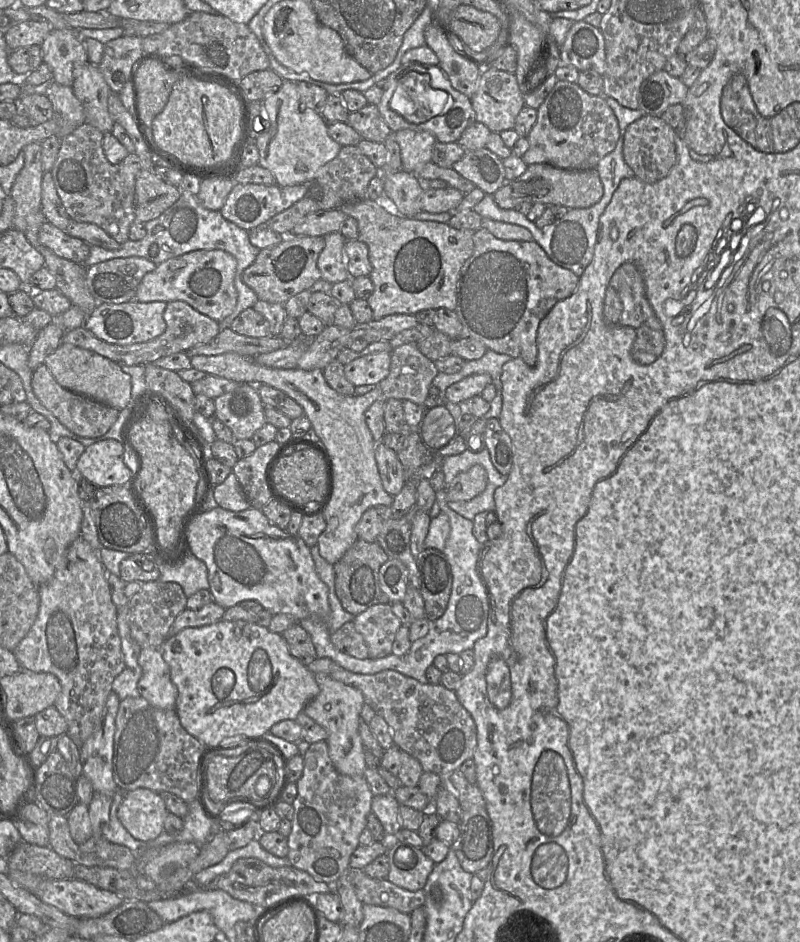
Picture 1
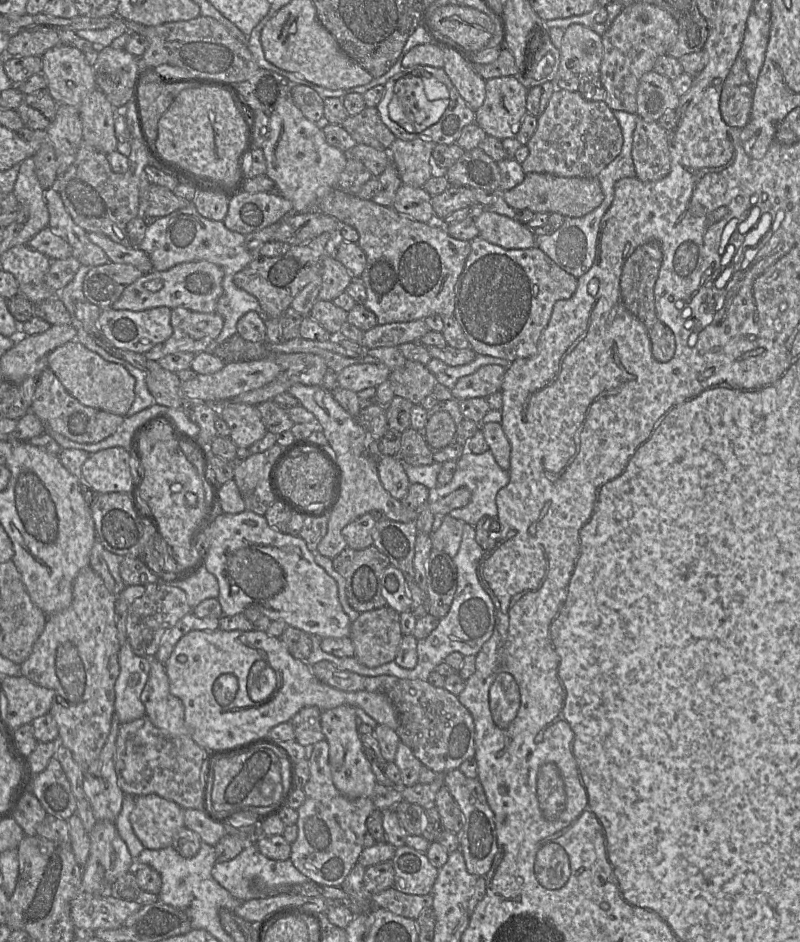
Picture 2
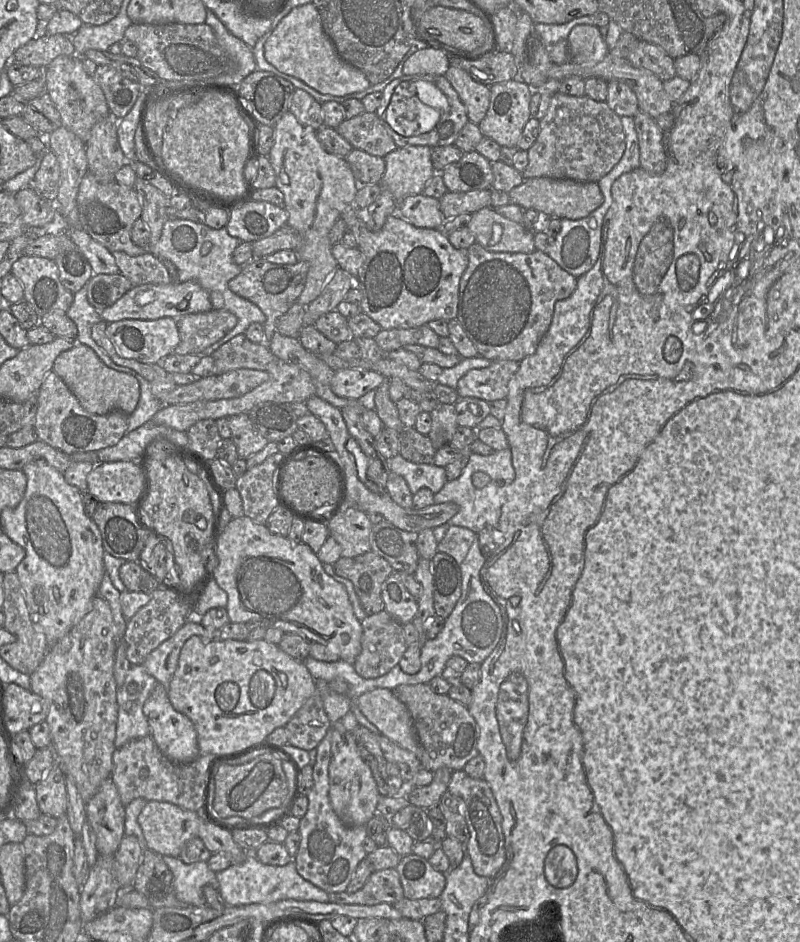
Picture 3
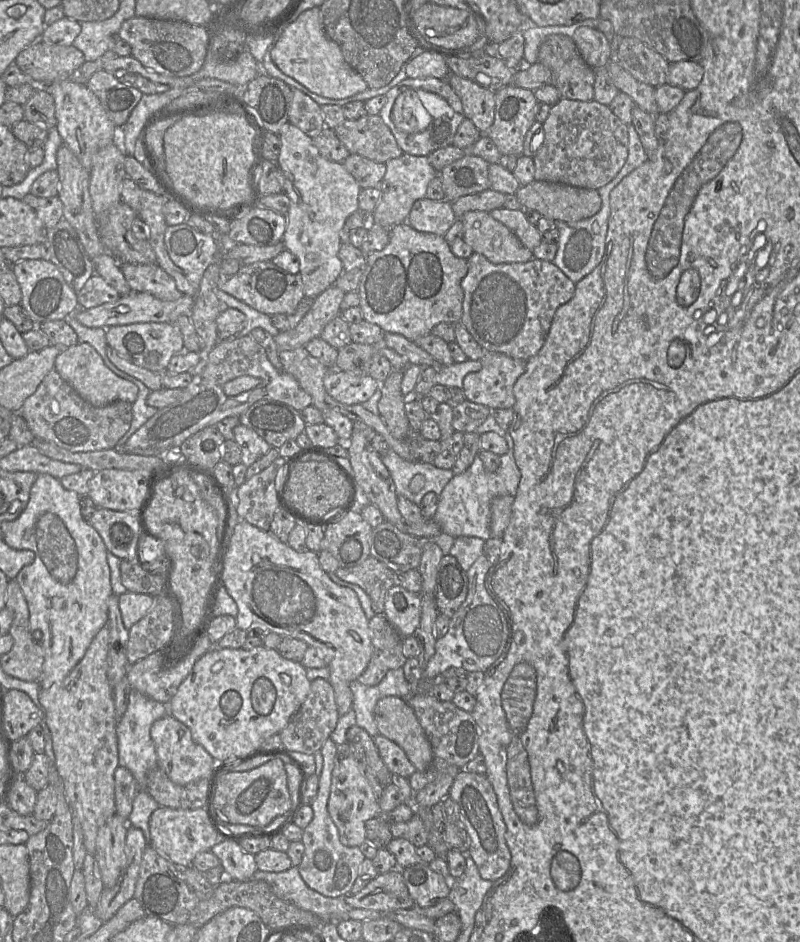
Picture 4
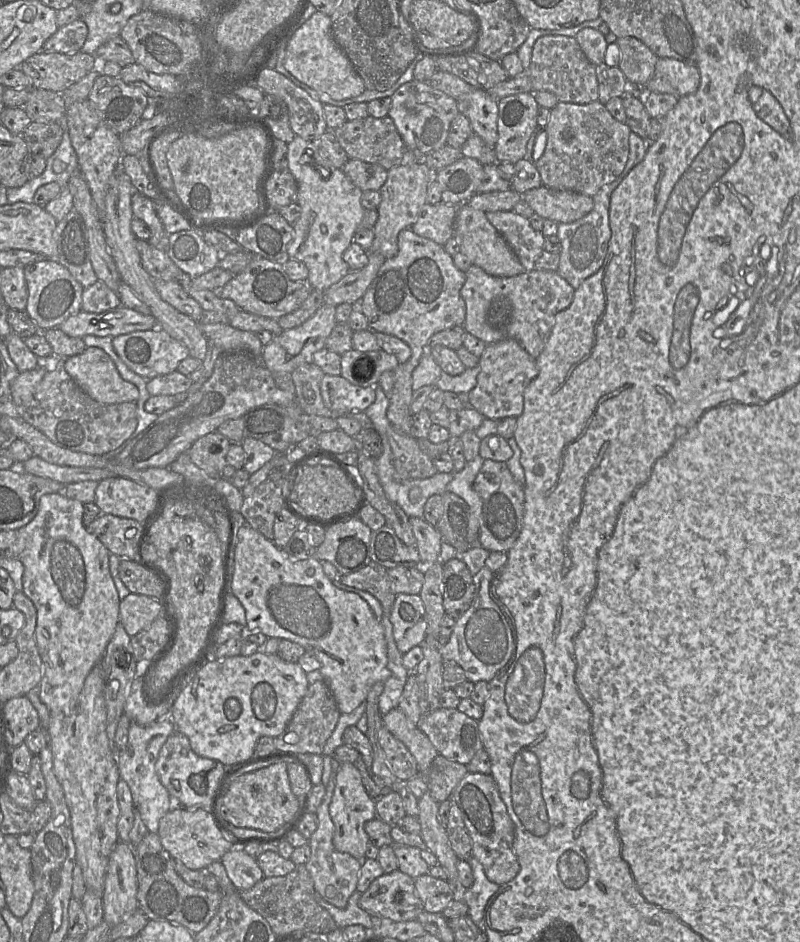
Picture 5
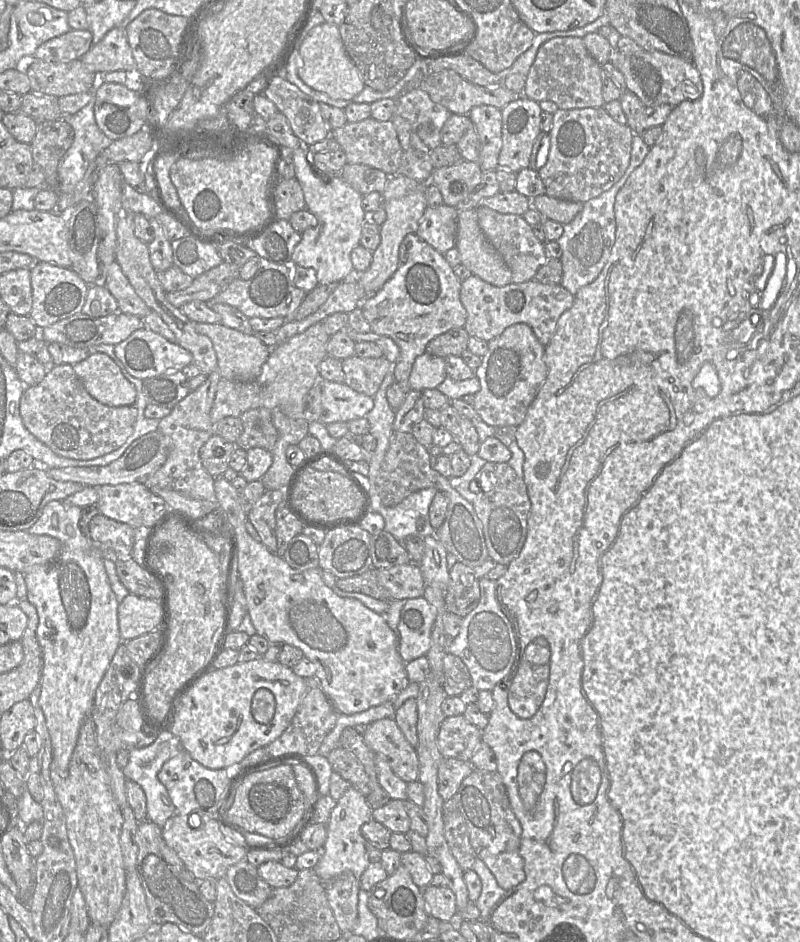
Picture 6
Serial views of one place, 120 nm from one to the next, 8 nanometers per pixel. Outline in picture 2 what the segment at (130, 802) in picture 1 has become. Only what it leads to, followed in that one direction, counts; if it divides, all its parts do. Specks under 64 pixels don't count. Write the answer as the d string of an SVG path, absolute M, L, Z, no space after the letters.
M156 794L137 796L129 816L132 828L147 849L172 846L177 831L184 826L184 809Z

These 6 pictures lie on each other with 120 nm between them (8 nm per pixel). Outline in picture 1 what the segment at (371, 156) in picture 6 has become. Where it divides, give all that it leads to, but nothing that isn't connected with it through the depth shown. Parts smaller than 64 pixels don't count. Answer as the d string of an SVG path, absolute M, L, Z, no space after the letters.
M370 103L355 112L350 112L347 123L359 133L362 139L372 142L384 143L392 133L378 106Z

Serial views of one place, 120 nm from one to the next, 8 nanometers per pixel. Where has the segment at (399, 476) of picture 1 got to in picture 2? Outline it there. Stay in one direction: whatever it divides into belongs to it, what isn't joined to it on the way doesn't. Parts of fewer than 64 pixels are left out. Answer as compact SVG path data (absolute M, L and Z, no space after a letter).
M383 455L377 462L377 468L383 487L392 497L403 499L411 484L399 457Z

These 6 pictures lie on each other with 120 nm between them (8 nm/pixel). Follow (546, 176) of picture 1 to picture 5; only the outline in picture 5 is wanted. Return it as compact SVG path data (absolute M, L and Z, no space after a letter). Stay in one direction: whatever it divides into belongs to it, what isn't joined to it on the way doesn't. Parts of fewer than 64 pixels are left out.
M544 185L522 194L533 211L545 219L557 223L571 223L587 215L594 206L591 196L568 191L555 190Z

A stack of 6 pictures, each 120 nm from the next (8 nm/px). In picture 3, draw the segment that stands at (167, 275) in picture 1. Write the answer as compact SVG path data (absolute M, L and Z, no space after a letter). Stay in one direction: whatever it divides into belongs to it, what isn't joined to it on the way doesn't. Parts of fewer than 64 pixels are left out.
M172 281L169 284L143 284L128 290L113 305L100 312L103 321L110 323L123 319L156 320L171 317L174 320L184 315L208 312L212 309L209 294L197 282Z

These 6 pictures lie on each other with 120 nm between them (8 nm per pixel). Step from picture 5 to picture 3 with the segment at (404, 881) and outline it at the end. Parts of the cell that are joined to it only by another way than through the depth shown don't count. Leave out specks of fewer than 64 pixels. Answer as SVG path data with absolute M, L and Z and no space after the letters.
M396 869L374 871L365 885L353 894L328 893L329 903L339 905L393 905L404 899L404 891Z

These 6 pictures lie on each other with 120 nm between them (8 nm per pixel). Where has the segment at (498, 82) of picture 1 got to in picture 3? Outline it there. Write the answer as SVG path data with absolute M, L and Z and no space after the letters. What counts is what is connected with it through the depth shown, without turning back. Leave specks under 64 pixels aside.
M519 78L490 86L490 104L483 120L478 124L484 137L490 138L501 147L517 147L522 131L531 118L530 100L532 88Z

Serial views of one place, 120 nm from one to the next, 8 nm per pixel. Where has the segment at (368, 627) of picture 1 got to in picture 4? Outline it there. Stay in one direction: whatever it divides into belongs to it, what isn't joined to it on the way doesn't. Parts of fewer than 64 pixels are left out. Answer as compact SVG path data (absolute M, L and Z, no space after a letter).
M385 614L369 620L372 656L368 666L357 680L366 686L379 684L389 670L403 668L407 658L403 654L403 638L391 625Z

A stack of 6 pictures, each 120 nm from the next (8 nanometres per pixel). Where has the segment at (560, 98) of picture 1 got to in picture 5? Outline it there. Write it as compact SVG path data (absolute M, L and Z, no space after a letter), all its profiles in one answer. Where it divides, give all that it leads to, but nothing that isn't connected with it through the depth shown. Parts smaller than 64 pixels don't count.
M594 101L588 104L558 102L551 109L547 132L547 143L543 155L534 163L542 185L555 190L568 190L594 196L598 190L617 179L622 173L629 156L629 135L631 129L626 123L616 120L606 106Z

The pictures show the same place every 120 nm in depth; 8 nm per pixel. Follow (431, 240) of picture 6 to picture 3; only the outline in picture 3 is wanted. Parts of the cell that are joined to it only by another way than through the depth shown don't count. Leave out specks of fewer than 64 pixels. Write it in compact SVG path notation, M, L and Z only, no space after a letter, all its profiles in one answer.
M423 193L405 198L398 206L404 219L418 228L441 229L446 221L439 200Z

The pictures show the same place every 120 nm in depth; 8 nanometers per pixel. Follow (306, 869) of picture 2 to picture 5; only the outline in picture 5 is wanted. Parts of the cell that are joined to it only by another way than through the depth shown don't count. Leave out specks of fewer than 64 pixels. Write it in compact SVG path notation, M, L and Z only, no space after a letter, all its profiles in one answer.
M333 758L333 772L325 786L323 801L316 811L318 827L308 839L311 854L305 866L313 880L315 891L328 903L338 908L344 908L350 896L356 891L362 862L348 853L336 850L333 845L335 827L329 814L329 805L336 785L336 773L339 765L340 763Z

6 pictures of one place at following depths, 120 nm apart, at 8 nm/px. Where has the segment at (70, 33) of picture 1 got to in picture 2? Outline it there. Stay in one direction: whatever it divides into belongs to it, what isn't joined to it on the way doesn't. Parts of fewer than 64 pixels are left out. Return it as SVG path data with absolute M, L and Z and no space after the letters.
M61 43L41 58L42 74L54 101L79 111L82 100L97 88L93 67L87 63L85 53Z

